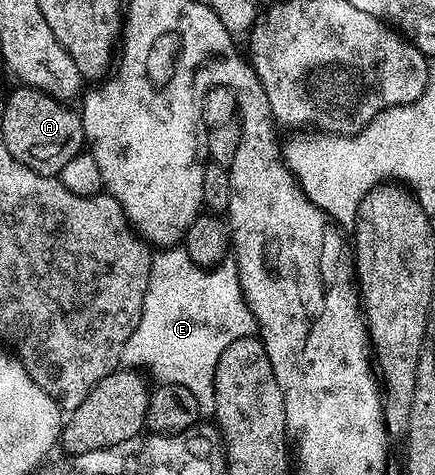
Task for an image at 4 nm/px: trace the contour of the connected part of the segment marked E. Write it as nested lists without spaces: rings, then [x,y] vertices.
[[[171,245],[166,249],[156,250],[151,256],[149,289],[145,289],[145,305],[141,309],[141,321],[137,321],[137,329],[133,329],[133,337],[129,337],[129,341],[125,341],[122,366],[127,369],[144,369],[143,367],[149,367],[155,371],[159,383],[185,385],[185,389],[189,389],[189,393],[193,393],[193,397],[197,397],[200,416],[211,417],[214,416],[215,413],[215,370],[217,369],[219,358],[225,353],[225,349],[229,349],[229,345],[233,345],[238,339],[254,336],[256,331],[257,322],[255,315],[251,312],[246,297],[243,296],[243,289],[239,284],[239,270],[235,267],[234,262],[224,261],[220,263],[218,267],[204,269],[198,267],[198,265],[187,256],[182,246]]]

